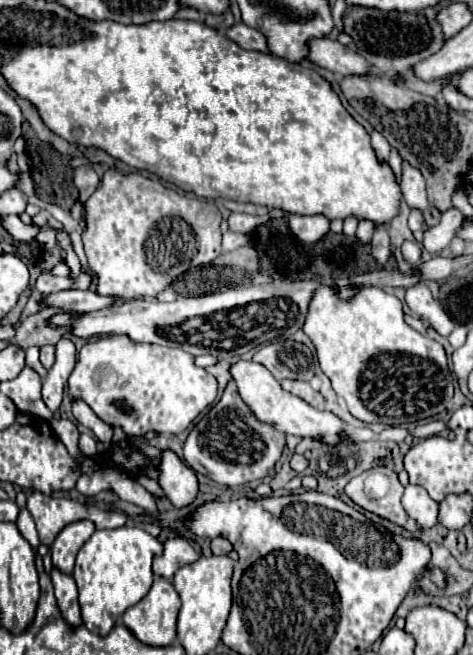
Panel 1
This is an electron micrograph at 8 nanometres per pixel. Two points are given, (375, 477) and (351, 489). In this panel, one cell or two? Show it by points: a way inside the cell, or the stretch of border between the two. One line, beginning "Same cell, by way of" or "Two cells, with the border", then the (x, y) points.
Same cell, by way of (361, 478)

